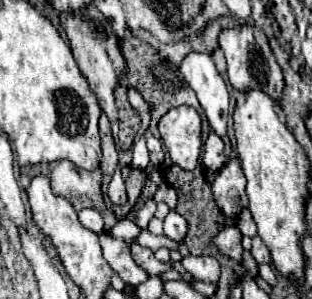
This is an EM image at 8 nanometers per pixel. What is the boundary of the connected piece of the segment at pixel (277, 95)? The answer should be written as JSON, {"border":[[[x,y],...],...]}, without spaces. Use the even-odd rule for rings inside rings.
{"border":[[[237,26],[233,30],[223,30],[219,36],[219,46],[227,58],[227,76],[235,90],[249,92],[251,88],[259,88],[265,94],[269,94],[277,104],[281,102],[281,94],[285,90],[285,80],[281,74],[281,68],[277,66],[273,52],[269,48],[267,36],[255,28],[255,26]]]}

